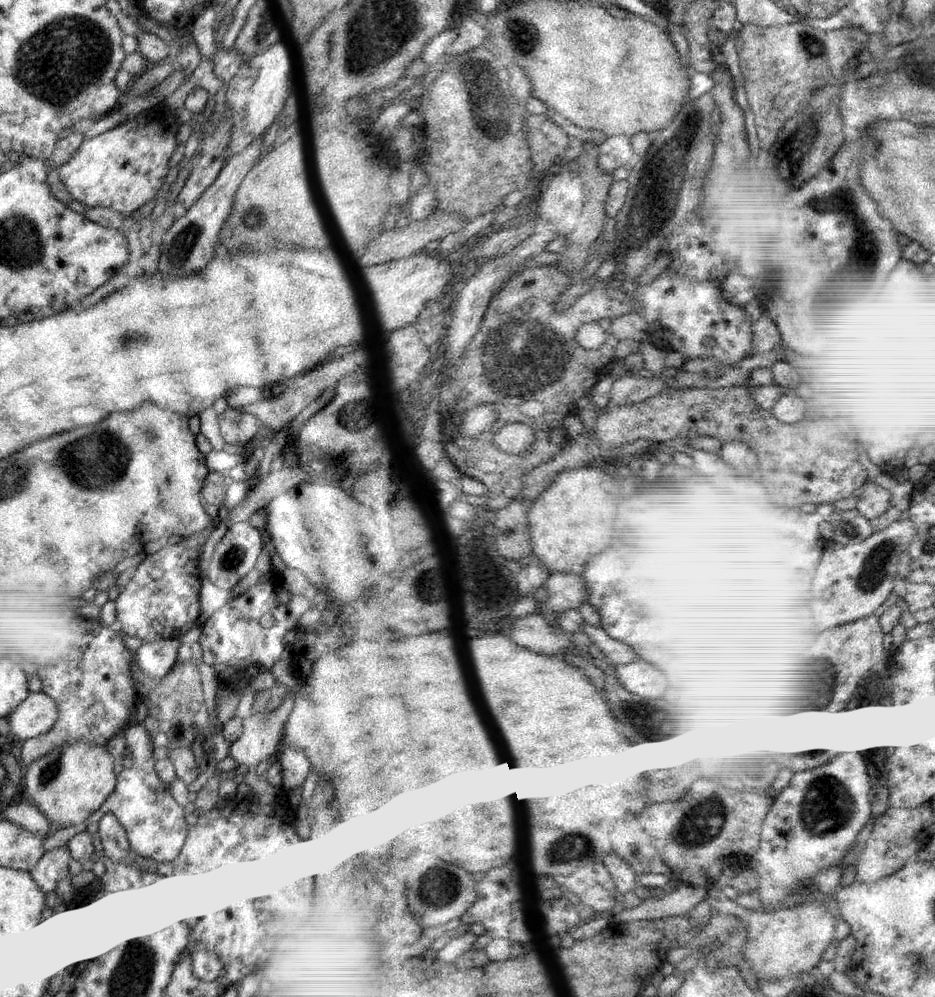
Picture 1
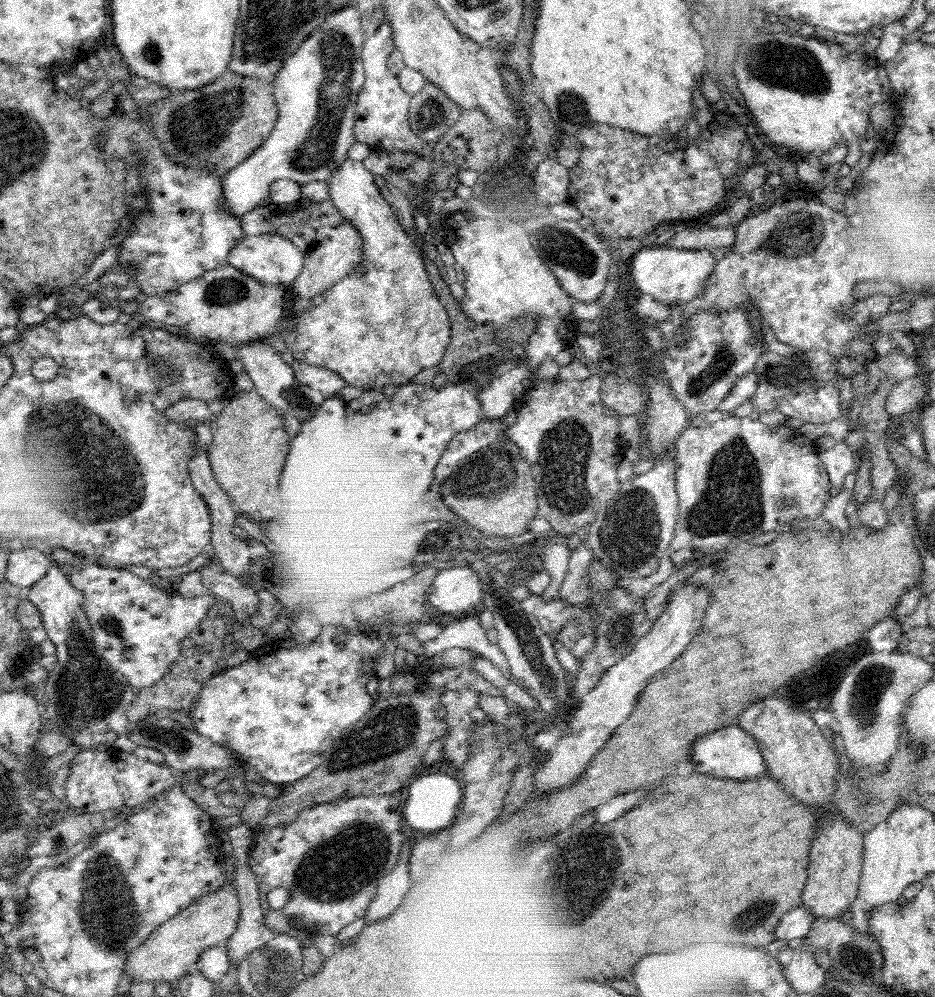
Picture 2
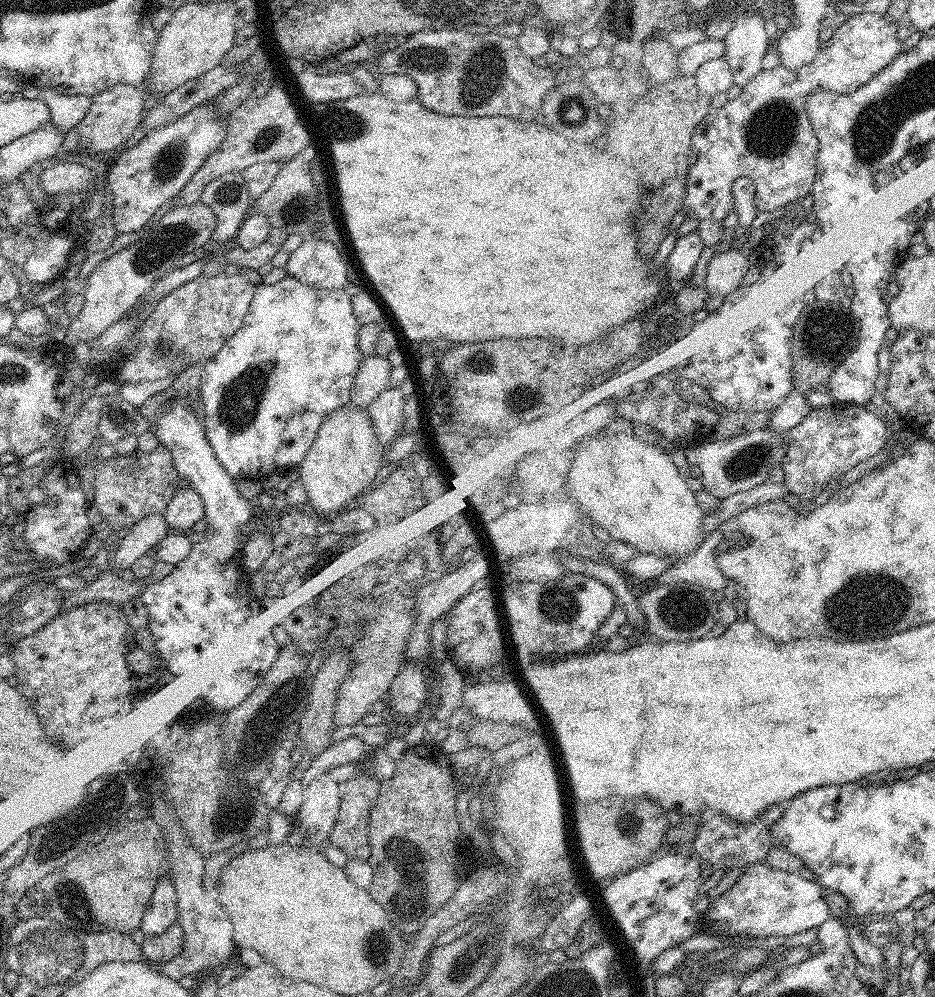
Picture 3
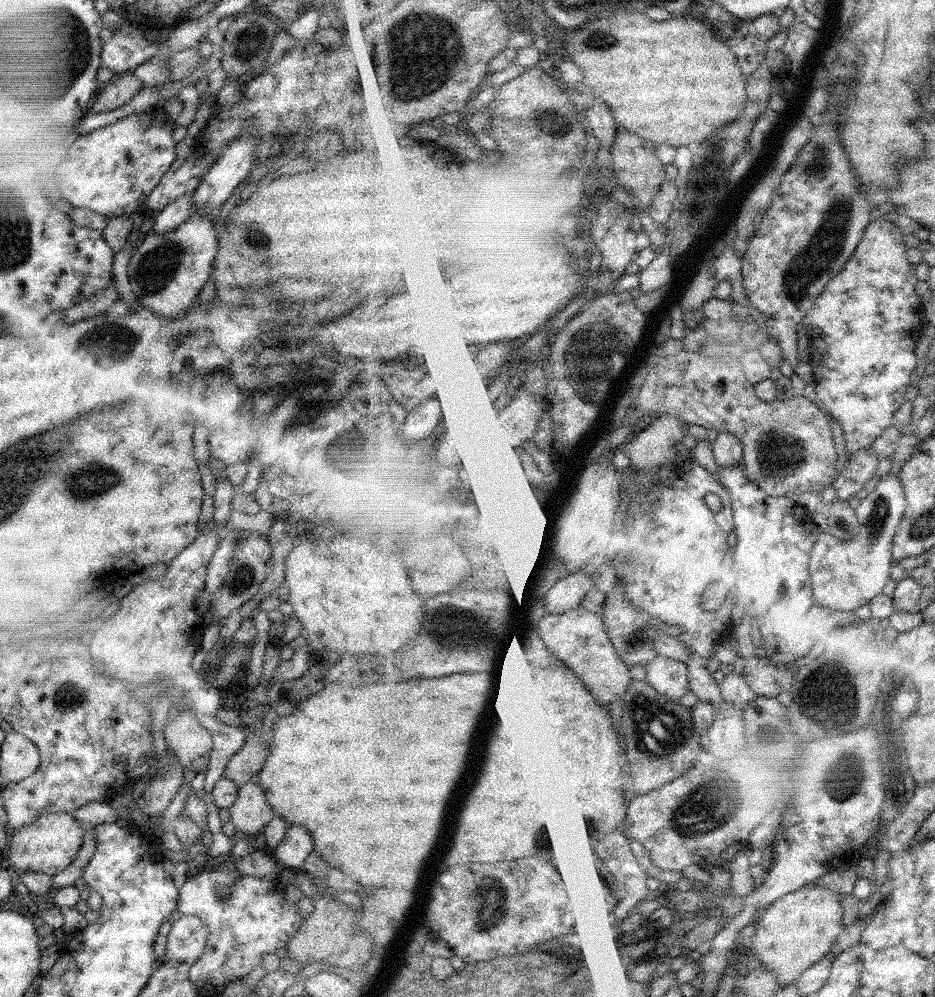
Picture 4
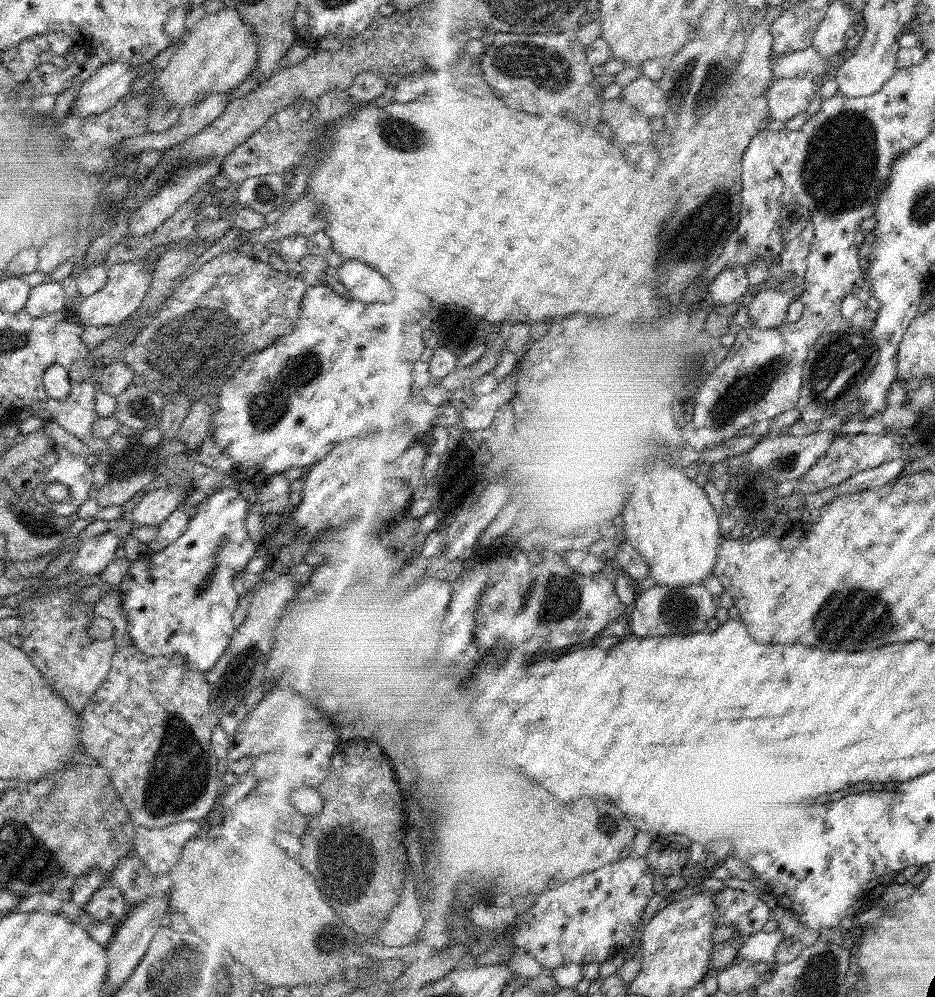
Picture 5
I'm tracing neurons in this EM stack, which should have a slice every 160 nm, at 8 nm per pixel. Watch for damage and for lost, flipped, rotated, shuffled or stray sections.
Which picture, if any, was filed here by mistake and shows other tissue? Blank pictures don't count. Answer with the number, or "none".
2

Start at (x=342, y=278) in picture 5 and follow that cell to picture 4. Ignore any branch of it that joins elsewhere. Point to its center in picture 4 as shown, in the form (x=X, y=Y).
(x=671, y=678)

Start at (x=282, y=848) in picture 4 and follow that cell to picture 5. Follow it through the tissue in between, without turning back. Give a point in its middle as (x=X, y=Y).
(x=727, y=287)

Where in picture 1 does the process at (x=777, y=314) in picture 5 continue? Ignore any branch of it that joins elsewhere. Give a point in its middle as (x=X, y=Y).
(x=260, y=733)

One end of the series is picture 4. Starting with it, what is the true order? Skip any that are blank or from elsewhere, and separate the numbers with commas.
4, 1, 3, 5

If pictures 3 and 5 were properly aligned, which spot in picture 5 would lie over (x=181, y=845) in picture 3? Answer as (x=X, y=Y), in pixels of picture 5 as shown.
(x=126, y=800)

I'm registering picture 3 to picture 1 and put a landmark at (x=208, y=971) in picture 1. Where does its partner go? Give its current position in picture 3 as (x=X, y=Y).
(x=815, y=85)

